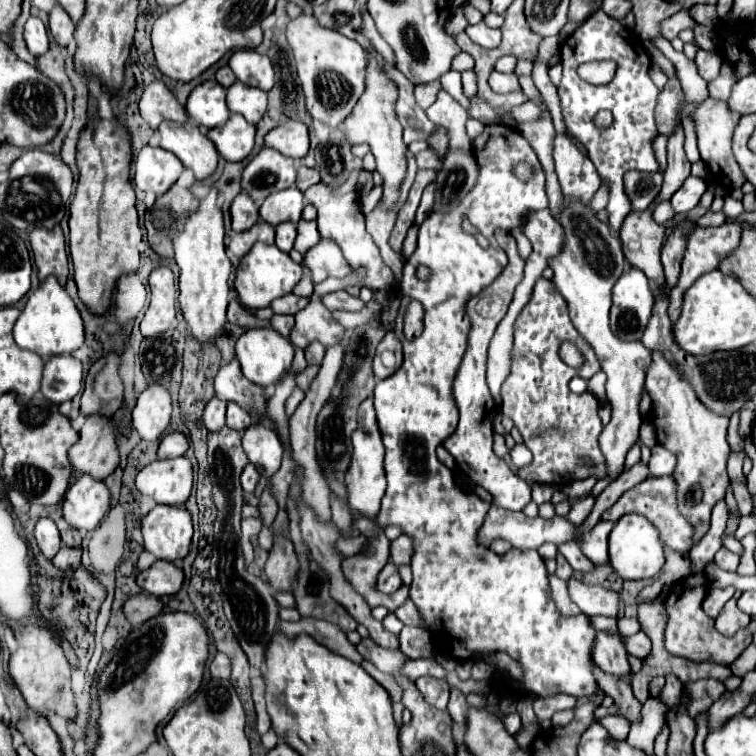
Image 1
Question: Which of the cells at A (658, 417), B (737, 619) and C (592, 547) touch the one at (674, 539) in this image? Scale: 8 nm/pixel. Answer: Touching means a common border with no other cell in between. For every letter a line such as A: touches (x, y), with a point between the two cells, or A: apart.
A: touches (680, 513)
B: apart
C: touches (607, 520)

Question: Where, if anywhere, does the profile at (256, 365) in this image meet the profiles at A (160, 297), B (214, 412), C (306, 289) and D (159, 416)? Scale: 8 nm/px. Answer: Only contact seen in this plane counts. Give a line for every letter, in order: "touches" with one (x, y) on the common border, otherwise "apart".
A: apart
B: apart
C: apart
D: apart

